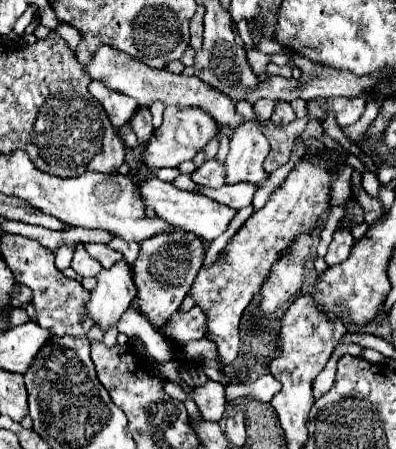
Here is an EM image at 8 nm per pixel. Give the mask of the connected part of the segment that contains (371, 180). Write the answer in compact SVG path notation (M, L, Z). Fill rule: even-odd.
M365 171L362 177L362 186L366 192L368 192L371 196L378 196L380 181L378 180L377 174L370 171Z

